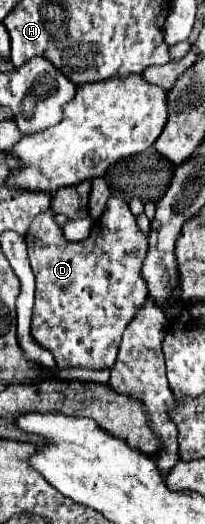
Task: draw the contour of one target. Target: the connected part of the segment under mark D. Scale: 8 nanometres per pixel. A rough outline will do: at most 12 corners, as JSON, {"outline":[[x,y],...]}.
{"outline":[[107,200],[87,240],[55,212],[25,242],[35,342],[111,370],[147,296],[147,236]]}

